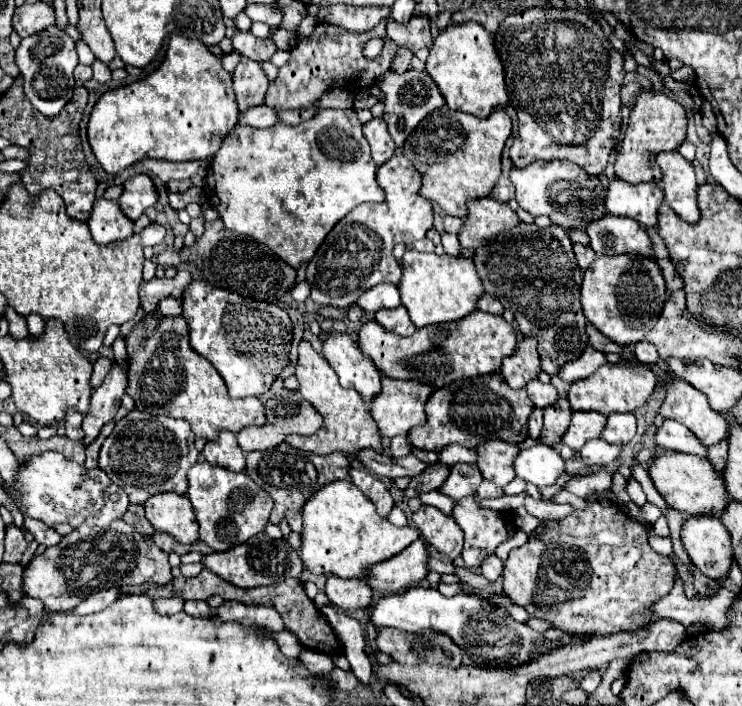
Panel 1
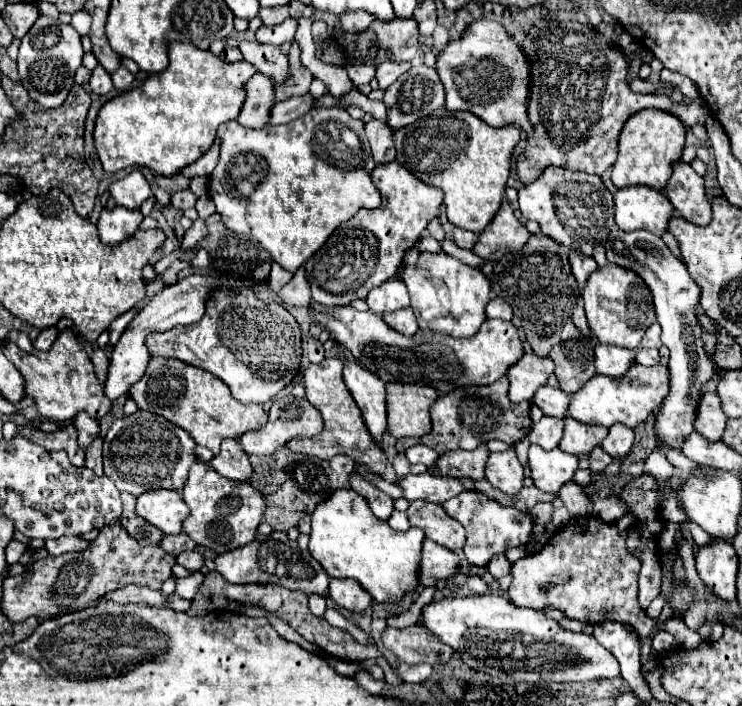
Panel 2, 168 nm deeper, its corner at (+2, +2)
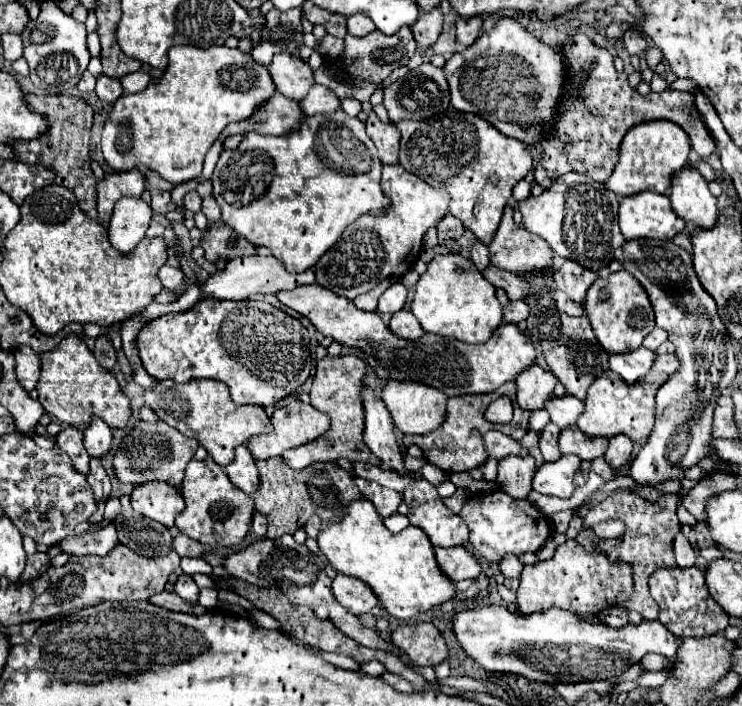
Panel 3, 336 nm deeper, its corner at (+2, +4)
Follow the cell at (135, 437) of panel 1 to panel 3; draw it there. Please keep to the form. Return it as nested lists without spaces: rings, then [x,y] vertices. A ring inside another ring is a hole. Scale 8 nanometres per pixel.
[[[140,422],[134,430],[126,430],[126,432],[128,436],[124,438],[122,448],[116,452],[116,458],[114,458],[118,480],[132,486],[152,482],[152,480],[164,480],[180,488],[184,478],[184,468],[194,458],[198,440],[182,436],[178,430],[170,428],[166,422],[158,422],[158,424]]]

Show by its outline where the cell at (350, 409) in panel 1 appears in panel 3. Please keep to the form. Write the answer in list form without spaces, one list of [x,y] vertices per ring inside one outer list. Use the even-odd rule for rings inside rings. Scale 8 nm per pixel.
[[[326,356],[318,360],[316,376],[312,382],[310,398],[312,406],[320,412],[328,414],[332,420],[332,428],[328,430],[328,436],[318,438],[310,444],[286,450],[282,454],[284,464],[290,468],[302,470],[314,462],[332,462],[336,458],[348,458],[350,462],[366,462],[372,466],[380,466],[380,460],[366,448],[362,440],[364,432],[364,404],[362,404],[362,386],[366,378],[366,364],[358,356]]]

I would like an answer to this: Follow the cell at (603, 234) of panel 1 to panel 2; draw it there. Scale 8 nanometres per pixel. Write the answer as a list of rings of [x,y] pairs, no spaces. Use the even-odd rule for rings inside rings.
[[[634,230],[624,232],[620,238],[608,238],[604,242],[606,246],[606,258],[612,264],[624,266],[628,270],[634,270],[644,278],[646,284],[650,284],[658,324],[662,326],[662,344],[670,350],[670,394],[666,396],[662,410],[656,418],[656,436],[662,444],[668,444],[670,448],[678,448],[678,442],[686,434],[694,430],[694,406],[698,402],[698,394],[702,392],[702,386],[712,380],[714,376],[714,360],[704,354],[700,338],[700,326],[696,324],[696,318],[692,314],[694,306],[698,306],[700,290],[696,282],[690,278],[686,266],[682,260],[672,256],[668,246],[662,242],[660,236],[650,234],[646,230]]]

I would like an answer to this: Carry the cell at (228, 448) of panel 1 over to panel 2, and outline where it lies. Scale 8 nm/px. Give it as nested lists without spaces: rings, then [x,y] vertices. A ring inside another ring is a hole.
[[[226,438],[222,442],[220,454],[214,456],[210,464],[218,474],[222,474],[230,480],[248,480],[250,470],[252,470],[248,454],[242,450],[238,440],[234,440],[234,438]]]

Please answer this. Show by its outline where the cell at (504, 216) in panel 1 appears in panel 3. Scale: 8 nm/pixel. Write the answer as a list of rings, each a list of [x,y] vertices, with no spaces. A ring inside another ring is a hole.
[[[506,206],[502,222],[498,226],[498,232],[496,232],[496,236],[492,238],[492,242],[488,246],[492,264],[502,268],[502,270],[506,270],[506,272],[520,274],[520,276],[532,274],[532,272],[548,272],[554,266],[554,252],[552,252],[552,248],[540,236],[534,236],[534,234],[526,232],[526,228],[518,226],[514,222],[512,214],[514,214],[514,210],[510,206]]]

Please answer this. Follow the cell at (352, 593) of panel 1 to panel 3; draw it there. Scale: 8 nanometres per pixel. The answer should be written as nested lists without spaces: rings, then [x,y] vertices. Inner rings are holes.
[[[336,574],[336,578],[332,580],[332,594],[354,616],[362,616],[378,604],[378,596],[370,586],[346,574]]]

